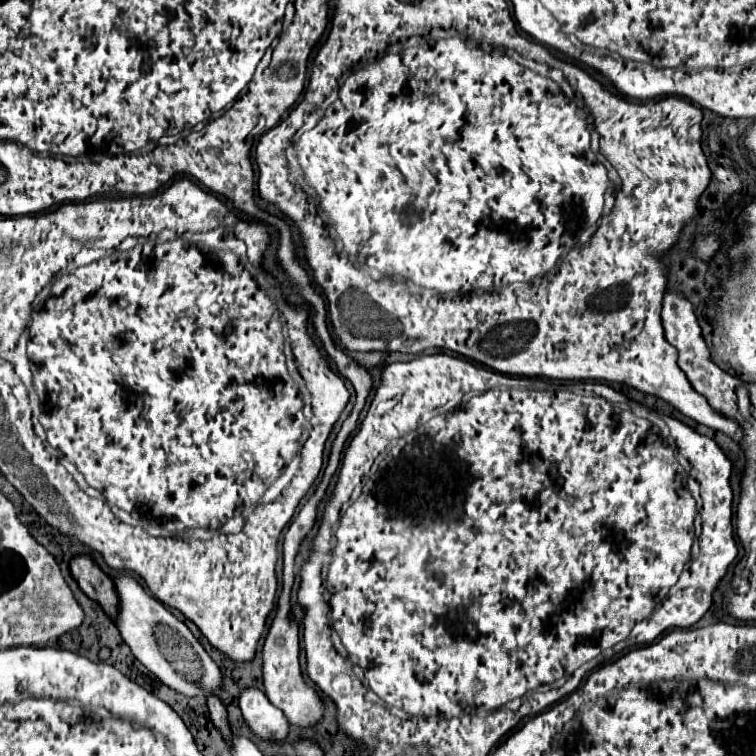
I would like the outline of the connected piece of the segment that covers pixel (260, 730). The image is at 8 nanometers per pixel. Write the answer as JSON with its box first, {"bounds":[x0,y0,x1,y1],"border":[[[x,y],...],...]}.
{"bounds":[239,689,289,741],"border":[[[245,689],[239,697],[239,707],[243,711],[243,719],[249,729],[263,741],[283,741],[289,735],[289,721],[269,703],[263,691],[259,689]]]}

